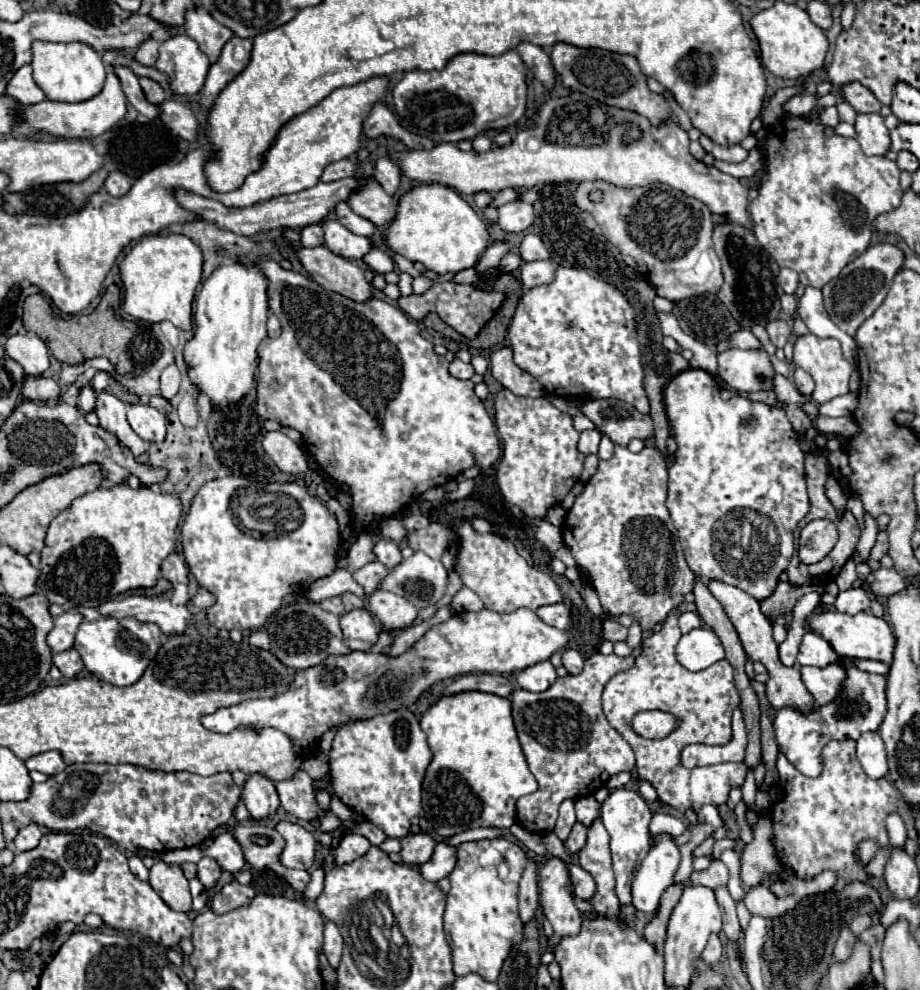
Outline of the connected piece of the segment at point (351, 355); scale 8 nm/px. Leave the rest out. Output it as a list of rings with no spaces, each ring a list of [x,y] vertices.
[[[240,258],[238,262],[246,262],[246,266],[250,266],[250,262],[258,262],[258,266],[262,266],[262,274],[266,274],[266,280],[268,280],[268,306],[278,316],[278,320],[282,324],[280,338],[264,338],[262,344],[258,346],[258,360],[260,362],[258,362],[258,378],[256,378],[256,382],[258,382],[258,406],[256,406],[256,412],[264,420],[276,420],[280,424],[292,426],[298,432],[302,432],[306,448],[310,450],[312,458],[320,464],[320,468],[328,476],[332,476],[334,480],[350,486],[350,494],[352,494],[352,500],[354,500],[352,508],[350,508],[350,516],[352,516],[354,526],[360,530],[358,540],[354,542],[354,546],[350,548],[350,552],[346,556],[348,570],[354,572],[360,566],[364,566],[366,562],[374,560],[372,546],[376,542],[376,536],[366,532],[366,526],[370,522],[394,516],[406,504],[410,504],[414,498],[424,494],[428,488],[446,484],[448,480],[452,480],[460,472],[464,472],[466,468],[480,466],[482,470],[486,470],[486,468],[490,468],[492,464],[498,462],[498,458],[502,454],[502,448],[500,448],[500,440],[496,436],[494,420],[486,412],[482,400],[474,394],[474,382],[462,382],[462,380],[450,376],[446,358],[438,356],[432,350],[432,342],[428,342],[426,338],[420,336],[418,322],[412,320],[410,316],[406,316],[400,308],[396,308],[396,306],[392,306],[392,304],[388,304],[386,300],[380,300],[380,298],[368,298],[366,302],[354,302],[350,298],[344,298],[342,294],[328,292],[322,286],[318,286],[310,276],[292,272],[292,270],[284,270],[278,262],[274,262],[270,258]]]

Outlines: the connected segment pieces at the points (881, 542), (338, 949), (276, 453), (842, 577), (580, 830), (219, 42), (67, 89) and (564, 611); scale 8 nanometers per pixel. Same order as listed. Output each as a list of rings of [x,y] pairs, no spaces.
[[[880,532],[878,538],[876,538],[874,548],[870,550],[870,560],[880,560],[886,552],[888,552],[888,534]]]
[[[326,922],[324,926],[324,954],[328,956],[328,962],[332,968],[338,968],[340,956],[342,956],[342,936],[334,922]]]
[[[274,430],[264,436],[264,450],[274,460],[274,464],[288,474],[304,474],[308,470],[308,458],[304,450],[294,444],[284,432]]]
[[[850,558],[850,560],[846,562],[846,566],[842,568],[842,572],[840,572],[838,578],[836,578],[840,590],[848,590],[848,588],[854,584],[854,580],[858,578],[858,574],[856,574],[856,566],[858,566],[858,562],[856,562],[854,558]]]
[[[580,822],[574,824],[574,828],[572,828],[572,832],[570,832],[568,840],[566,840],[566,846],[568,846],[570,852],[580,852],[582,850],[582,846],[586,844],[586,830],[588,828],[582,826]]]
[[[200,4],[192,10],[186,10],[182,32],[198,42],[200,50],[206,52],[210,62],[218,60],[222,46],[234,36],[232,30],[218,24]]]
[[[34,42],[32,44],[32,62],[34,82],[42,88],[48,100],[58,102],[84,102],[86,98],[96,96],[106,80],[106,66],[100,54],[82,42]]]
[[[550,604],[550,606],[540,606],[536,610],[538,618],[554,628],[560,628],[560,630],[567,629],[570,626],[570,610],[562,604]]]

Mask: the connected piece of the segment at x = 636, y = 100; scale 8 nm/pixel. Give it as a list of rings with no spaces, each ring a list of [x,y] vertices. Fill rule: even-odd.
[[[558,42],[552,48],[550,58],[552,58],[554,70],[556,70],[558,82],[562,86],[568,86],[570,90],[584,92],[608,106],[634,110],[634,112],[646,116],[652,124],[658,124],[666,118],[674,118],[666,100],[648,88],[646,76],[640,72],[640,66],[634,56],[614,54],[608,50],[600,50],[600,48],[578,48],[572,44]],[[578,58],[588,58],[588,60],[578,60]]]

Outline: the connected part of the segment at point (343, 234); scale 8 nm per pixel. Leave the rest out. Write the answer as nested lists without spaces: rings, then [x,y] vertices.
[[[328,218],[322,222],[324,226],[324,234],[326,234],[326,246],[342,256],[342,258],[350,258],[350,260],[360,260],[364,254],[368,254],[372,250],[370,240],[358,234],[352,234],[348,228],[344,228],[338,220]]]

